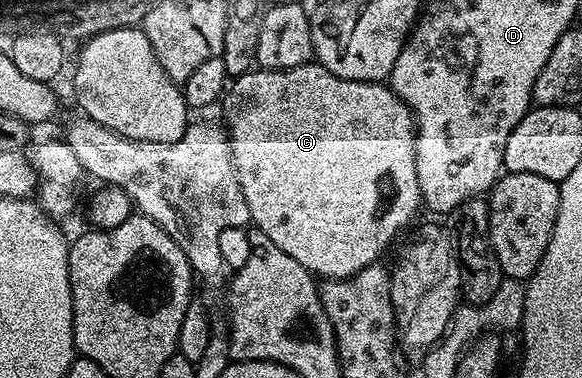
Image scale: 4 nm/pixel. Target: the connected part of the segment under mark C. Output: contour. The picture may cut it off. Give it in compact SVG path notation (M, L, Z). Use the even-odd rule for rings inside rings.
M315 61L306 62L297 67L286 69L285 71L253 69L247 71L245 75L235 76L235 78L231 80L230 86L227 88L226 94L222 99L222 108L223 107L224 119L222 118L222 123L227 130L228 141L232 144L232 164L236 166L236 172L240 178L242 197L246 197L246 205L250 205L250 217L252 218L255 230L261 231L266 237L270 237L270 241L274 241L274 245L278 245L278 249L282 249L282 253L286 253L298 265L302 265L305 269L311 271L313 276L319 277L321 280L348 279L354 273L366 269L370 264L377 262L377 260L381 258L380 254L395 241L396 234L398 234L399 231L415 217L416 210L421 210L422 200L420 197L420 190L418 189L418 169L416 168L416 121L412 114L412 110L392 92L391 86L389 86L387 82L371 83L370 81L346 81L342 77L330 73L322 64Z

